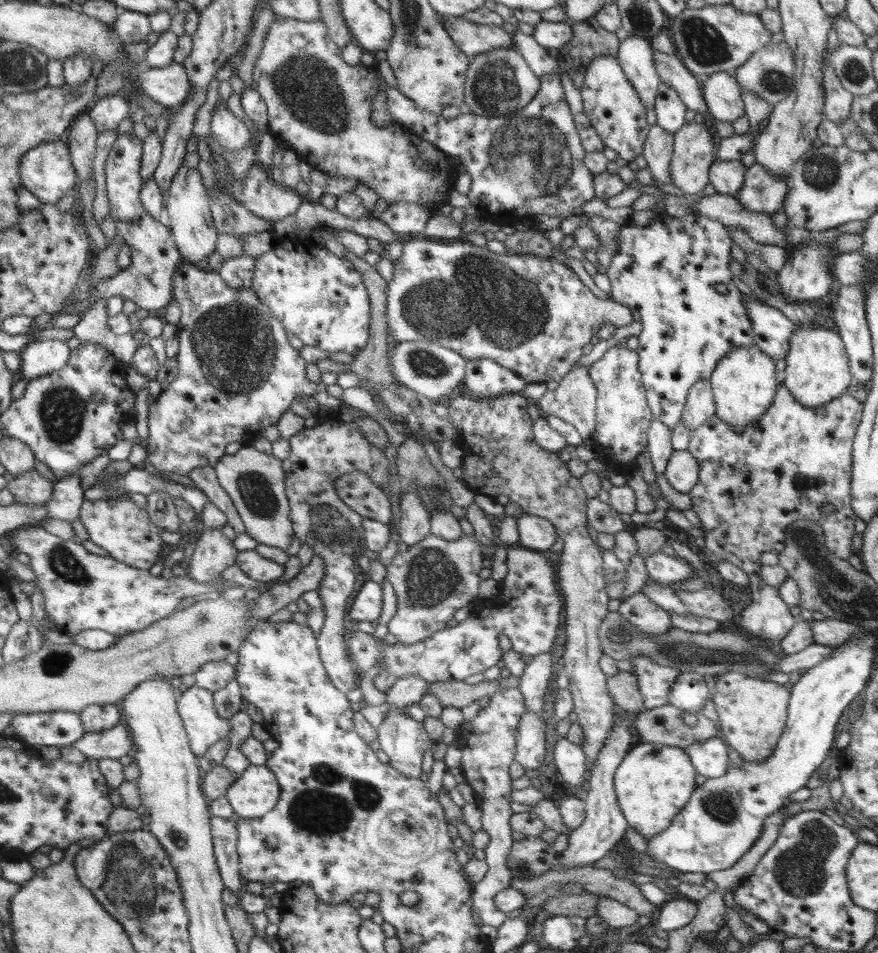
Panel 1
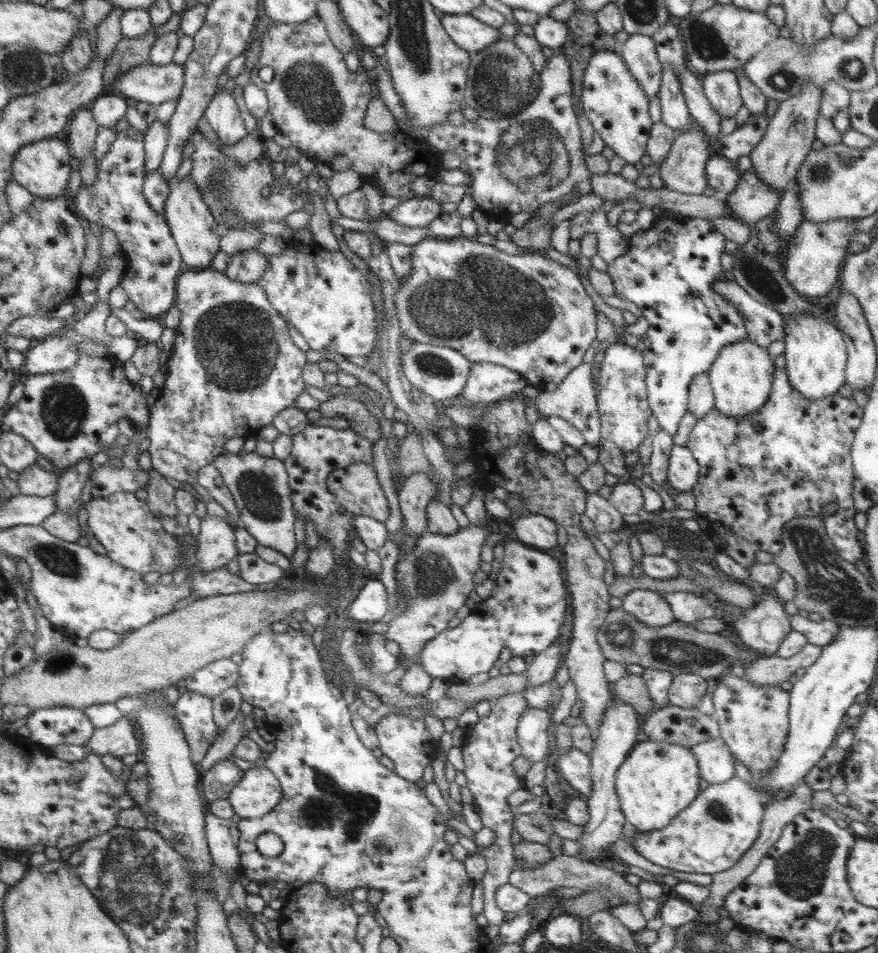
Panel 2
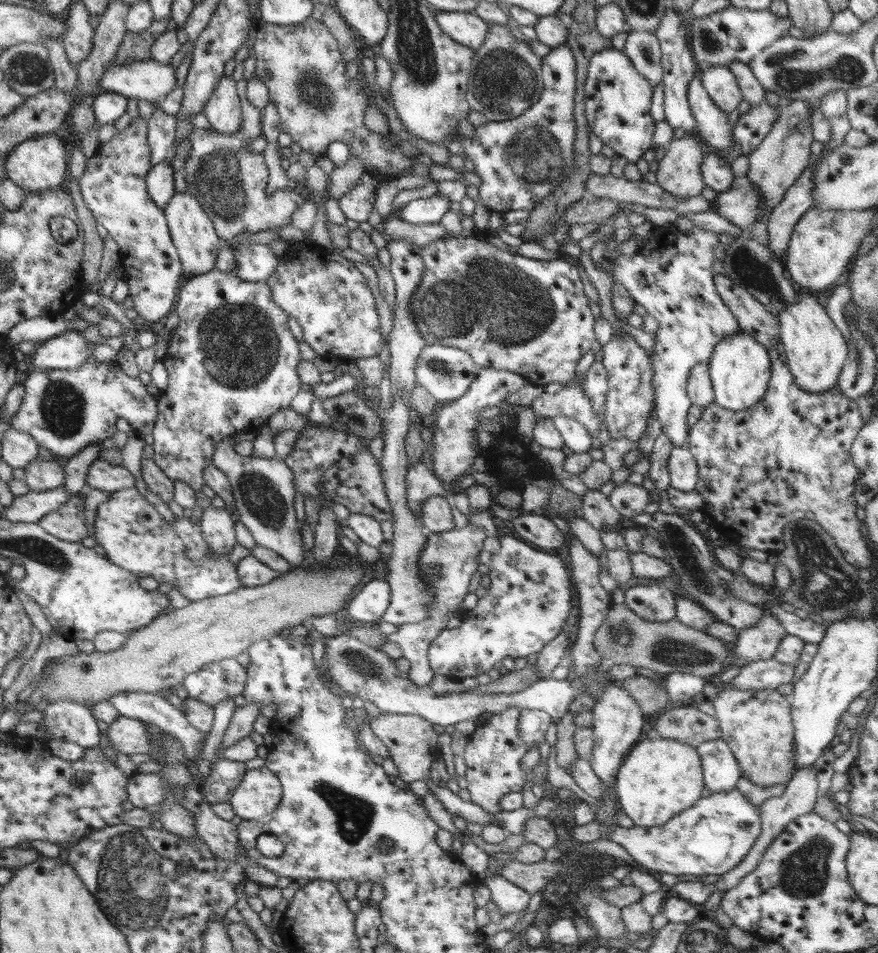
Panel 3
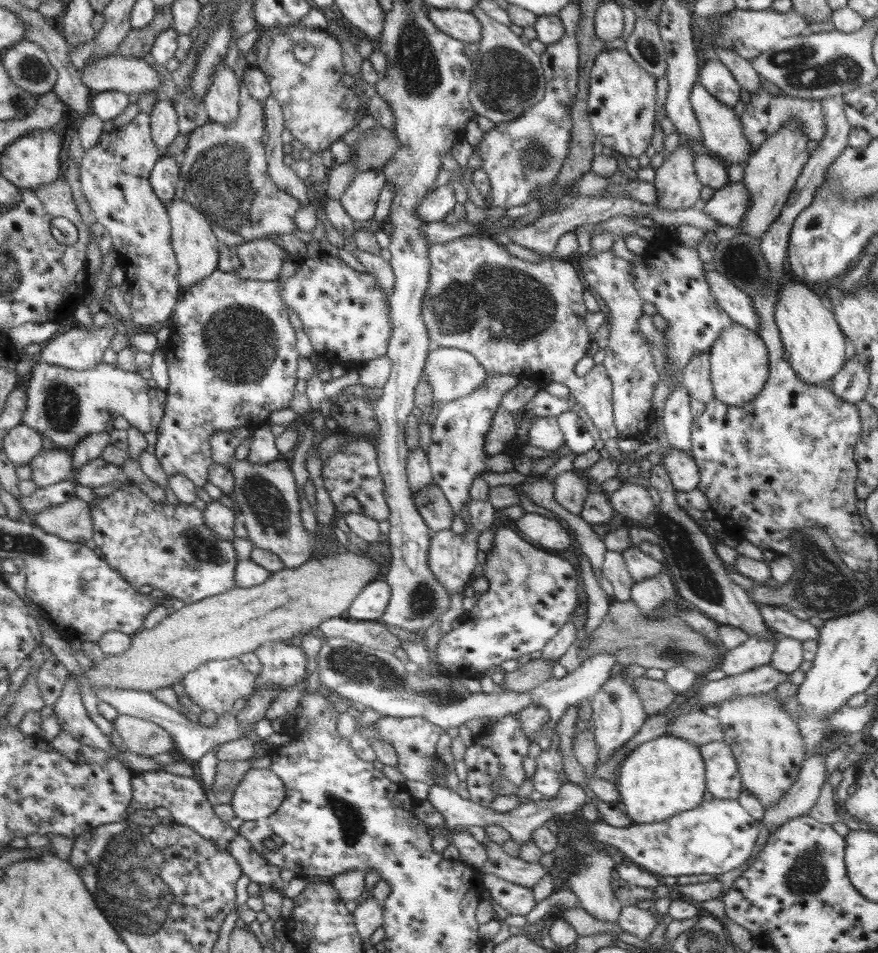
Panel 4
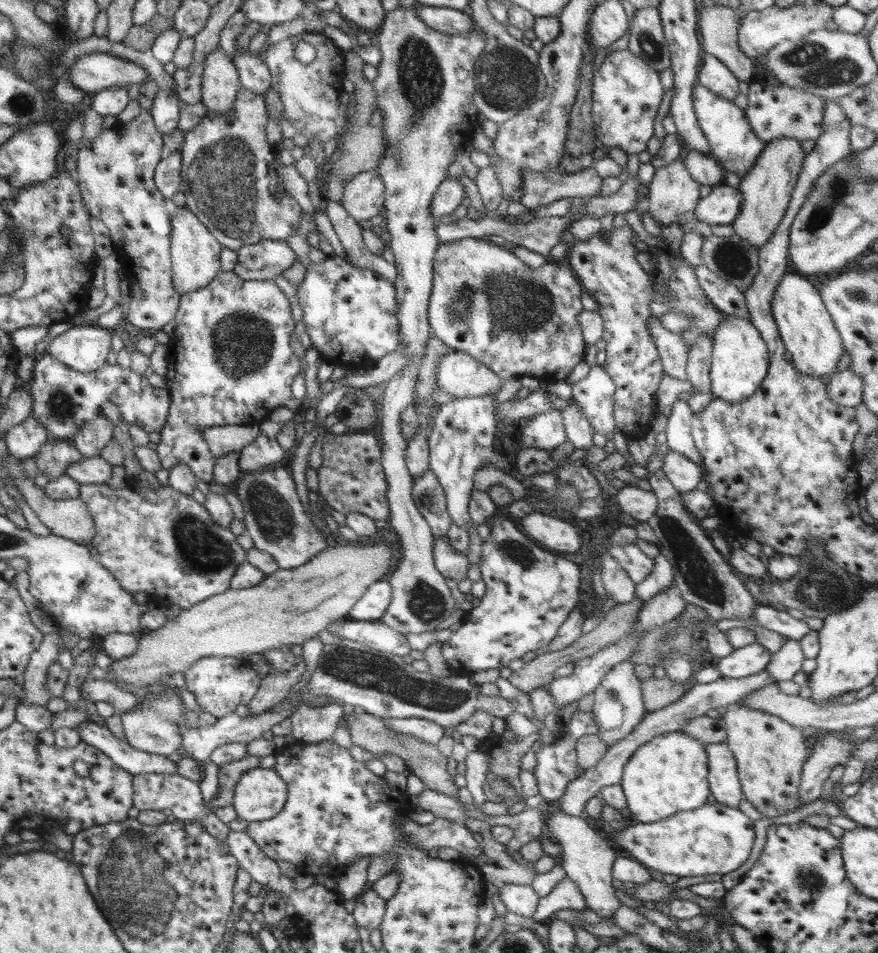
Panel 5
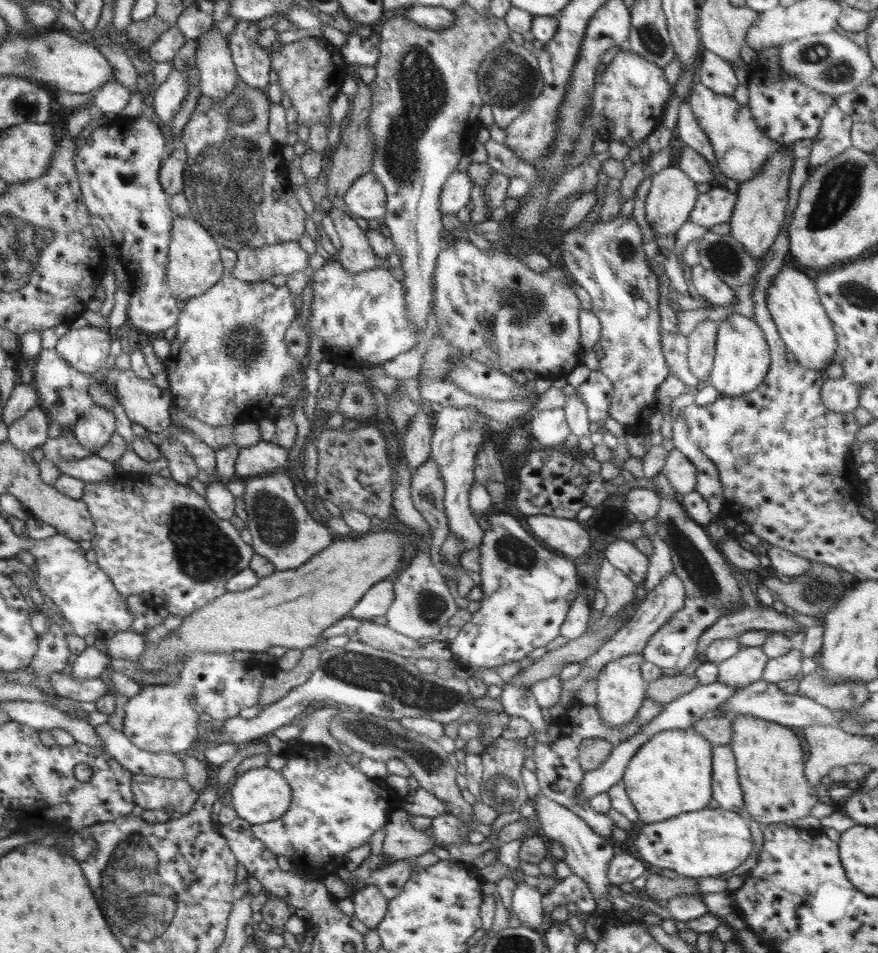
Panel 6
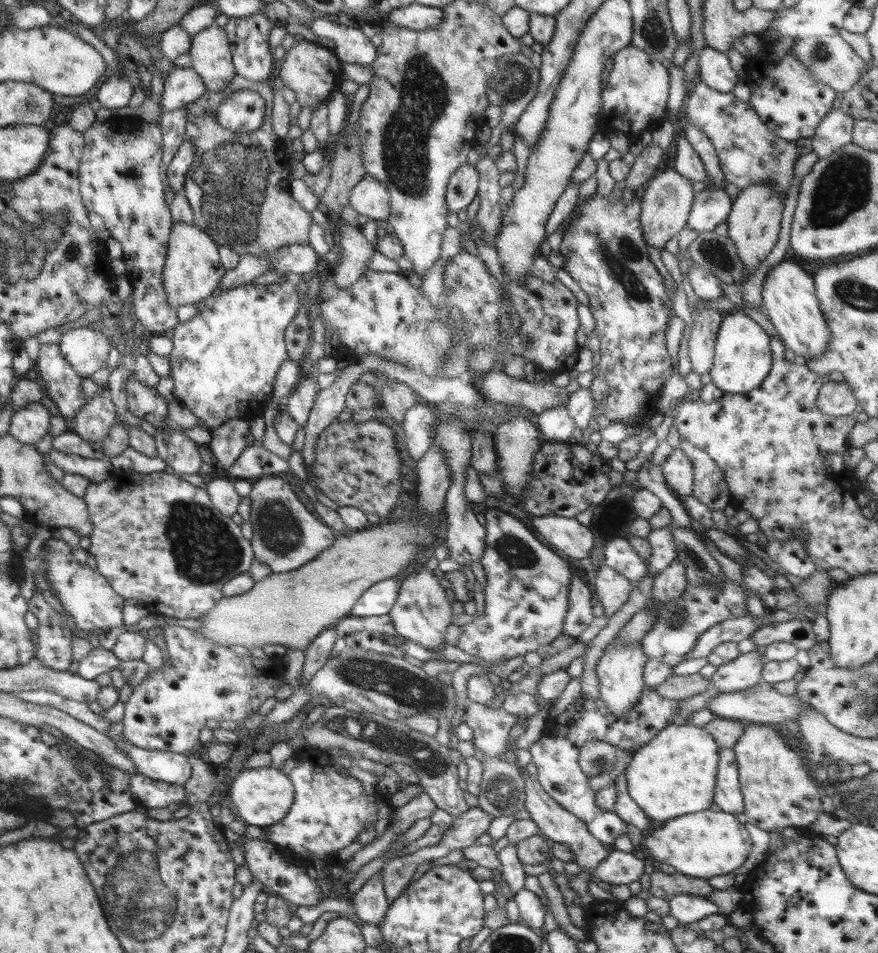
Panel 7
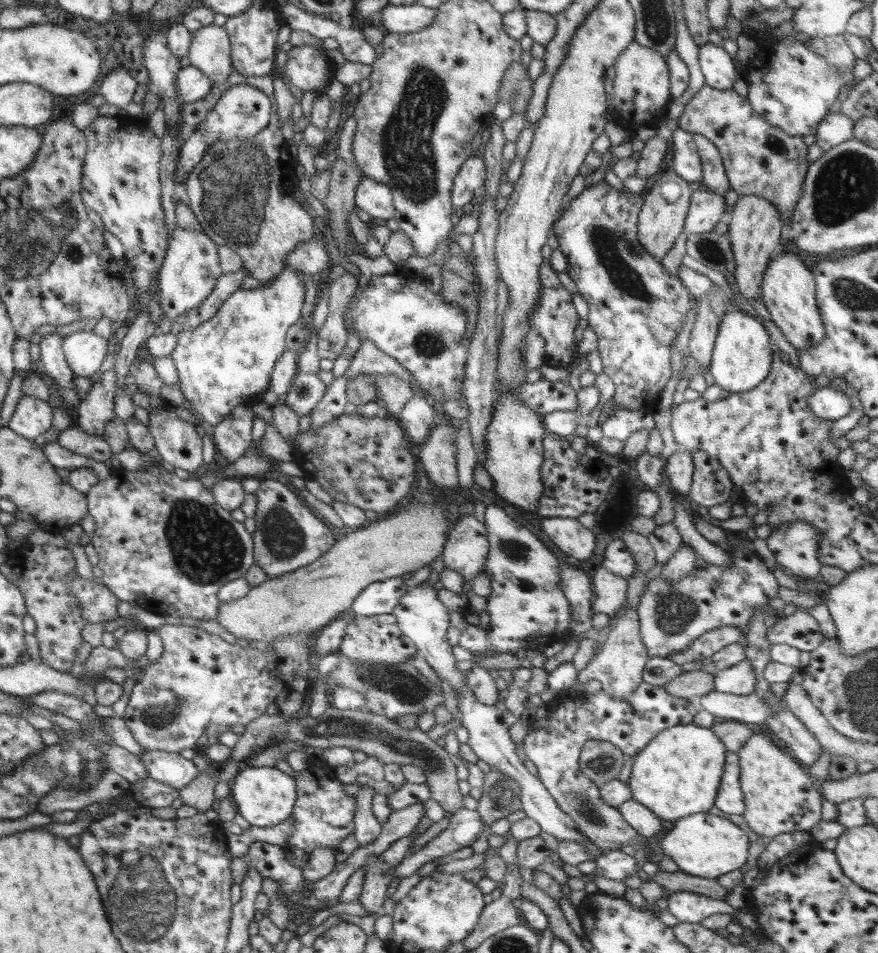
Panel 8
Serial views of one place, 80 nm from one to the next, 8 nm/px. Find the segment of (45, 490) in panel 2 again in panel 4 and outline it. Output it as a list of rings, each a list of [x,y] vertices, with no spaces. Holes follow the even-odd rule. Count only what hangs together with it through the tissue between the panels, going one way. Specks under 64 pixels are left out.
[[[56,447],[42,449],[30,462],[32,480],[40,487],[53,485],[73,476],[72,452]]]

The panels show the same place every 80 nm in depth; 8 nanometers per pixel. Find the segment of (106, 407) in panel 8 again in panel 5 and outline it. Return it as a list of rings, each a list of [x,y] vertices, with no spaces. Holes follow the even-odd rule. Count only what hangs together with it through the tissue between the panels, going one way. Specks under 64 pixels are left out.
[[[98,415],[91,423],[82,423],[73,436],[73,445],[83,458],[99,456],[100,451],[113,439],[113,425],[106,415]]]

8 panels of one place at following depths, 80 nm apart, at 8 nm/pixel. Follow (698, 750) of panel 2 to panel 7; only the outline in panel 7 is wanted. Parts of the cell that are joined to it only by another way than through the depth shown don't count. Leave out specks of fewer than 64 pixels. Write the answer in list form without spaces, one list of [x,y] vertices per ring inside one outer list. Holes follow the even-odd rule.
[[[732,748],[719,749],[717,781],[713,802],[721,810],[737,815],[744,812],[743,794],[740,790],[739,770],[735,752]]]

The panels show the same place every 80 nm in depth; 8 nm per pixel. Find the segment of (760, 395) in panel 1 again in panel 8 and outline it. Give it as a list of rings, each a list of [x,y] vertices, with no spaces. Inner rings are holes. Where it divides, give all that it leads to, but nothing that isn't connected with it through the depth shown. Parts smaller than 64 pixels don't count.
[[[734,310],[721,318],[709,372],[714,382],[729,393],[745,393],[758,386],[770,373],[774,346],[764,325],[746,312]]]

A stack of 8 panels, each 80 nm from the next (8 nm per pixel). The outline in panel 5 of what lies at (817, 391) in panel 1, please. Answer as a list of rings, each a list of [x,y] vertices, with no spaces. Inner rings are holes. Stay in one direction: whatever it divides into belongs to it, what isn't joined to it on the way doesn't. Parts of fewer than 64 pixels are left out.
[[[798,272],[784,273],[774,291],[771,305],[782,342],[792,355],[794,368],[812,378],[836,372],[838,362],[845,352],[843,342],[819,291],[809,279]]]

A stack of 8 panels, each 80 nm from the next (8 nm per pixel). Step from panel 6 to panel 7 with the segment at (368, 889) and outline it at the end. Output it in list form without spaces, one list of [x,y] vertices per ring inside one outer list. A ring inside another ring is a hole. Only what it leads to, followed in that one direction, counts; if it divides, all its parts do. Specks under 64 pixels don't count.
[[[376,873],[350,898],[350,901],[355,905],[355,913],[360,920],[376,926],[383,920],[390,905],[384,887],[382,875]]]

